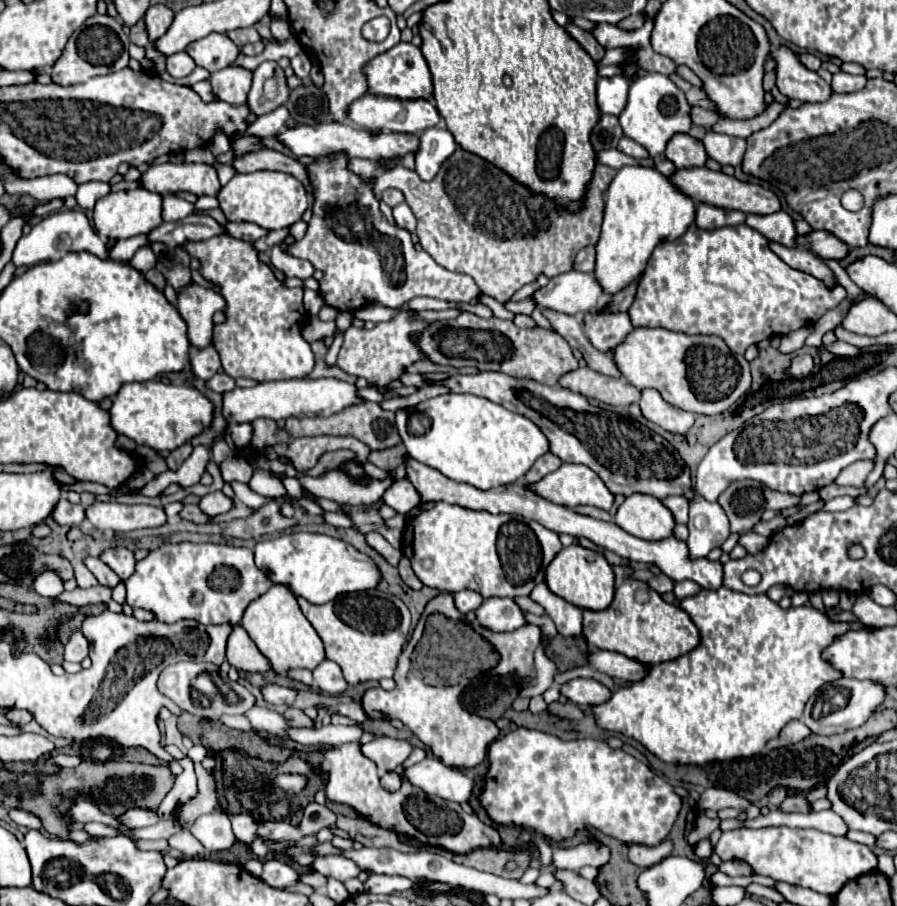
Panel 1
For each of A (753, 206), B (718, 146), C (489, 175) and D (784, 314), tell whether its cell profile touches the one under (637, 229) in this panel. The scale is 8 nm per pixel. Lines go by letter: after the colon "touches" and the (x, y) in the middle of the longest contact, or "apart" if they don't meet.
A: touches (682, 191)
B: apart
C: touches (602, 211)
D: touches (660, 243)

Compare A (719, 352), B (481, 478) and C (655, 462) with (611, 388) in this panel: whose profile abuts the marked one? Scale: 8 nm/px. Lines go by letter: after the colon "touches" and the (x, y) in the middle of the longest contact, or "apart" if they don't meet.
A: touches (630, 383)
B: apart
C: touches (573, 391)

